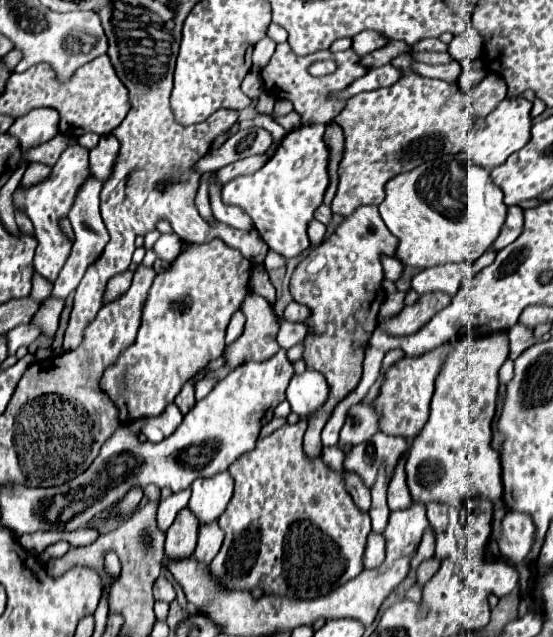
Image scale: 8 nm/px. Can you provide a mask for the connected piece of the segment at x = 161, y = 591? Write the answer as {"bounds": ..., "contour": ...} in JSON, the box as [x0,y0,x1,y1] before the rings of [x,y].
{"bounds":[154,578,176,604],"contour":[[[158,578],[156,586],[154,586],[154,598],[156,600],[164,600],[168,604],[172,604],[176,600],[176,592],[174,592],[172,584],[166,578]]]}

